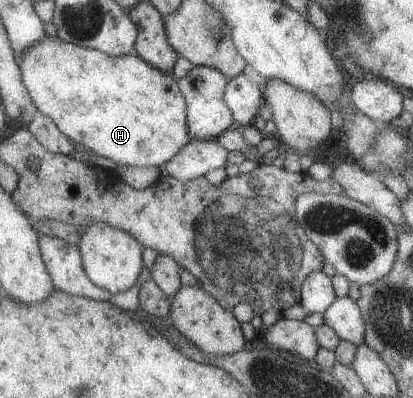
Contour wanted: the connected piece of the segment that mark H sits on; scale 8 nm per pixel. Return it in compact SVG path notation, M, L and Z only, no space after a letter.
M48 36L44 42L21 55L19 64L38 110L49 116L77 146L120 166L160 168L177 157L193 140L188 126L188 102L179 80L152 66L140 55L113 57L98 49L67 43L59 36Z

